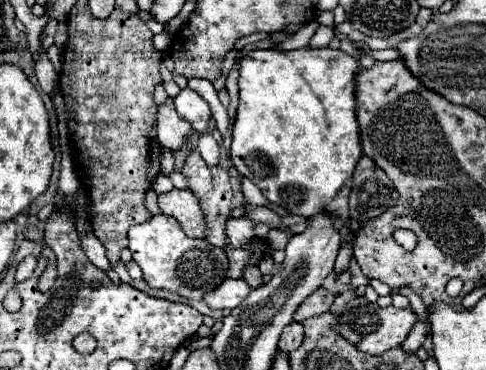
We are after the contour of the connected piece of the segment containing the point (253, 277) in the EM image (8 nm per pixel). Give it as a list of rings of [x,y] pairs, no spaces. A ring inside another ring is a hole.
[[[249,267],[249,269],[245,269],[243,279],[249,283],[251,289],[257,289],[257,287],[265,285],[265,279],[263,279],[263,275],[261,275],[261,271],[259,271],[257,267]]]

